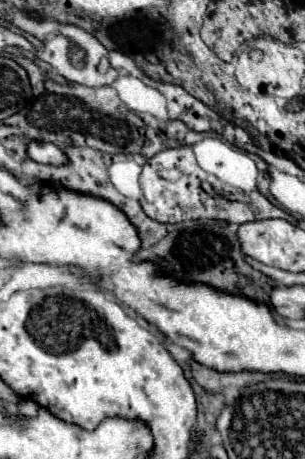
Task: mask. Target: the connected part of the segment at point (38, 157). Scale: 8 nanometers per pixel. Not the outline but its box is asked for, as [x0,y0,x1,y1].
[28,141,68,167]

